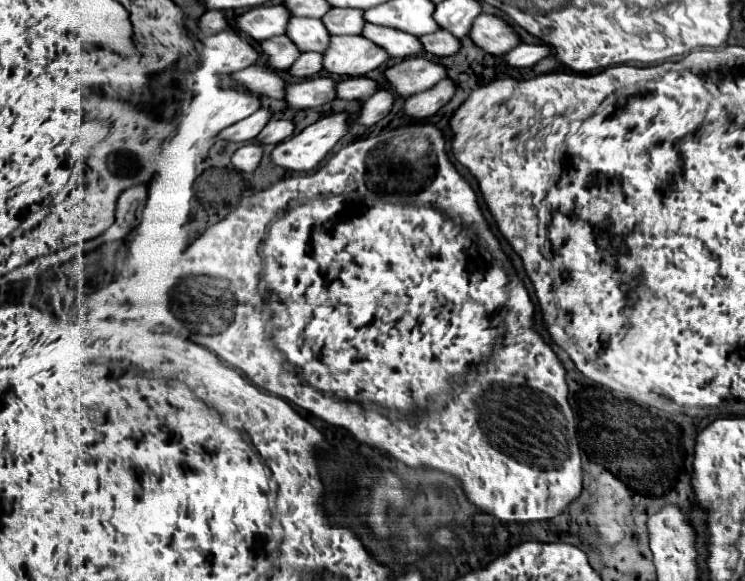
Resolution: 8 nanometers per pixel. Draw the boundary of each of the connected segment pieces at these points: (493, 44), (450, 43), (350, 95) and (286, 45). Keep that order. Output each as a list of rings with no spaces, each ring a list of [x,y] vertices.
[[[479,15],[471,29],[471,39],[491,55],[505,55],[519,45],[515,29],[497,15]]]
[[[439,29],[431,35],[423,35],[421,37],[423,49],[427,53],[433,53],[437,57],[447,57],[447,55],[455,55],[461,49],[461,41],[455,39],[455,35],[451,35],[445,29]]]
[[[349,77],[349,79],[343,79],[337,83],[337,97],[339,99],[367,101],[377,91],[379,91],[379,83],[369,77]]]
[[[277,35],[277,37],[263,41],[261,51],[265,55],[269,55],[267,65],[271,65],[277,71],[287,71],[297,61],[297,57],[301,55],[299,47],[287,35]]]

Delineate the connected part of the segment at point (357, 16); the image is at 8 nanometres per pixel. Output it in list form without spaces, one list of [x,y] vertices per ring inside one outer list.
[[[331,9],[321,21],[331,35],[359,35],[365,25],[363,11],[355,9]]]

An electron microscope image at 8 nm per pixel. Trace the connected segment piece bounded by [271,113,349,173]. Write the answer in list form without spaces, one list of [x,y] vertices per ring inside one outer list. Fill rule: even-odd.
[[[333,113],[317,123],[305,127],[299,135],[285,139],[271,151],[271,161],[283,169],[307,173],[317,170],[317,165],[347,135],[349,115]]]

